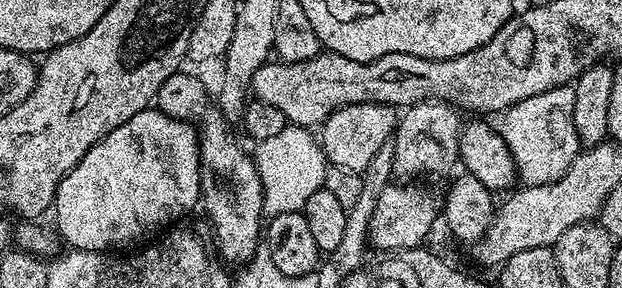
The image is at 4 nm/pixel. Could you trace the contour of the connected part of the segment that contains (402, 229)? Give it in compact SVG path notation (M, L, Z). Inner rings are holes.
M389 182L380 188L380 193L378 194L378 198L374 202L374 210L370 214L370 222L368 223L368 242L369 242L369 245L371 245L371 247L373 249L375 247L381 248L381 250L382 250L381 253L384 253L384 254L395 254L395 253L399 252L401 248L421 247L421 245L423 245L425 243L425 241L427 241L424 239L426 239L427 236L431 234L432 227L435 226L436 220L437 220L437 224L438 224L438 217L441 215L441 212L442 212L441 197L439 195L437 195L437 197L436 197L435 194L432 193L430 189L423 188L422 185L416 184L416 183L420 183L420 182L396 182L396 183L400 183L400 184L395 184L395 182Z

